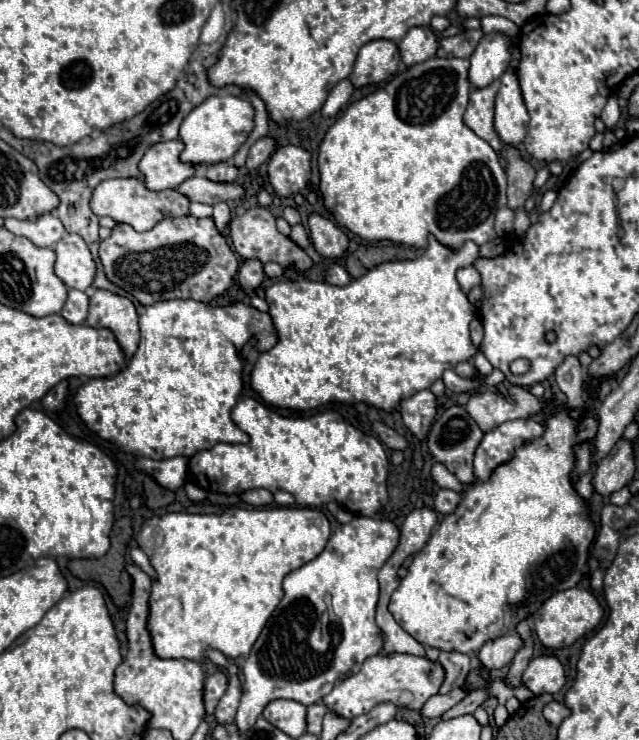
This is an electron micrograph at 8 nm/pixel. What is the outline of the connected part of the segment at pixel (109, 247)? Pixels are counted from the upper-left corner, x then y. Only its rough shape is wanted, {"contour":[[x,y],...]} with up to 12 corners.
{"contour":[[213,218],[117,224],[107,278],[145,306],[207,304],[231,286],[235,252]]}

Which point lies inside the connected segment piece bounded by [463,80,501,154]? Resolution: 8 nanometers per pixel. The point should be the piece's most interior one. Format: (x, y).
(479, 117)

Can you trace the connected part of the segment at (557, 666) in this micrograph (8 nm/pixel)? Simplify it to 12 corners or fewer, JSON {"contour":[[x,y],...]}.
{"contour":[[537,656],[523,672],[535,694],[557,694],[565,670],[555,656]]}

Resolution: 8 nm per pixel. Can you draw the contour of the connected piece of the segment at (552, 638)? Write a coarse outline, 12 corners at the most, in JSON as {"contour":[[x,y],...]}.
{"contour":[[589,590],[555,594],[533,616],[543,646],[593,632],[603,608]]}

